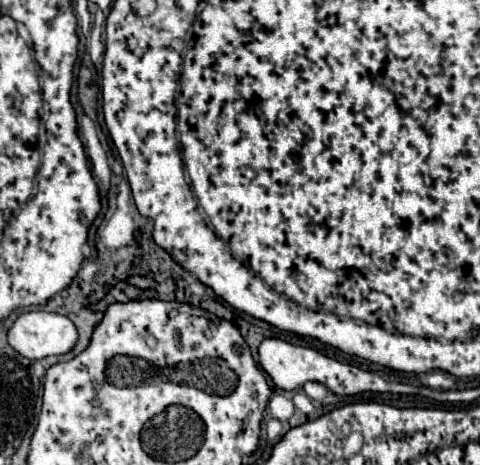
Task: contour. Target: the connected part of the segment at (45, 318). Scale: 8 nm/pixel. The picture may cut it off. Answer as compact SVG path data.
M27 311L13 321L13 325L7 331L7 339L9 339L9 345L23 357L43 359L49 355L65 355L67 351L71 351L77 341L77 329L63 315L47 313L47 311Z

